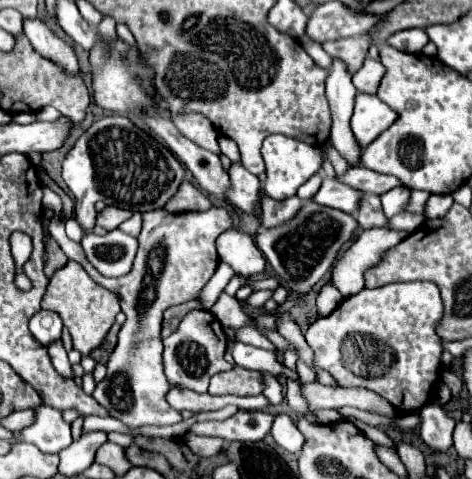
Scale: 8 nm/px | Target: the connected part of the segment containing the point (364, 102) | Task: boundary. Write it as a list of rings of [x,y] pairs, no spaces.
[[[356,94],[356,106],[352,116],[352,132],[362,148],[376,140],[392,122],[396,120],[396,112],[388,108],[374,94]]]

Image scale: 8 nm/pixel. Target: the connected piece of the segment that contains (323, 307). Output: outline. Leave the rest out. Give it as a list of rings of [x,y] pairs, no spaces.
[[[328,280],[328,282],[322,286],[322,290],[320,290],[320,294],[318,294],[318,300],[316,300],[318,312],[320,312],[322,316],[326,316],[326,314],[330,314],[340,302],[342,302],[342,294],[334,288],[332,280]]]

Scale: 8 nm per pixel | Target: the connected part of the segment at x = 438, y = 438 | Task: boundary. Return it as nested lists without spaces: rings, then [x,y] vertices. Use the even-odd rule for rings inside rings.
[[[426,404],[420,410],[420,440],[432,450],[432,452],[446,452],[452,446],[452,430],[454,430],[454,418],[446,416],[446,412],[438,404]]]

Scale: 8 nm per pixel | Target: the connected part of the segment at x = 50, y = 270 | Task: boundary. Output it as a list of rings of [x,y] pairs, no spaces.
[[[50,240],[50,242],[48,242],[48,248],[46,248],[44,274],[46,274],[48,278],[52,278],[56,270],[60,270],[62,266],[66,266],[66,262],[68,262],[68,258],[64,256],[62,248],[58,246],[58,242],[56,242],[56,240]]]

